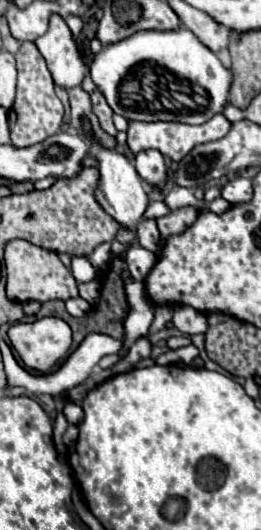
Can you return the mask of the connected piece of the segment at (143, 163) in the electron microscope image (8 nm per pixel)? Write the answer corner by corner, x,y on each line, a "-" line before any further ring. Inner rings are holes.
146,149
146,151
140,151
134,159
134,167
138,171
138,175
152,187
160,189
164,183
166,183
166,163
164,163
164,157
160,151
154,151
154,149

